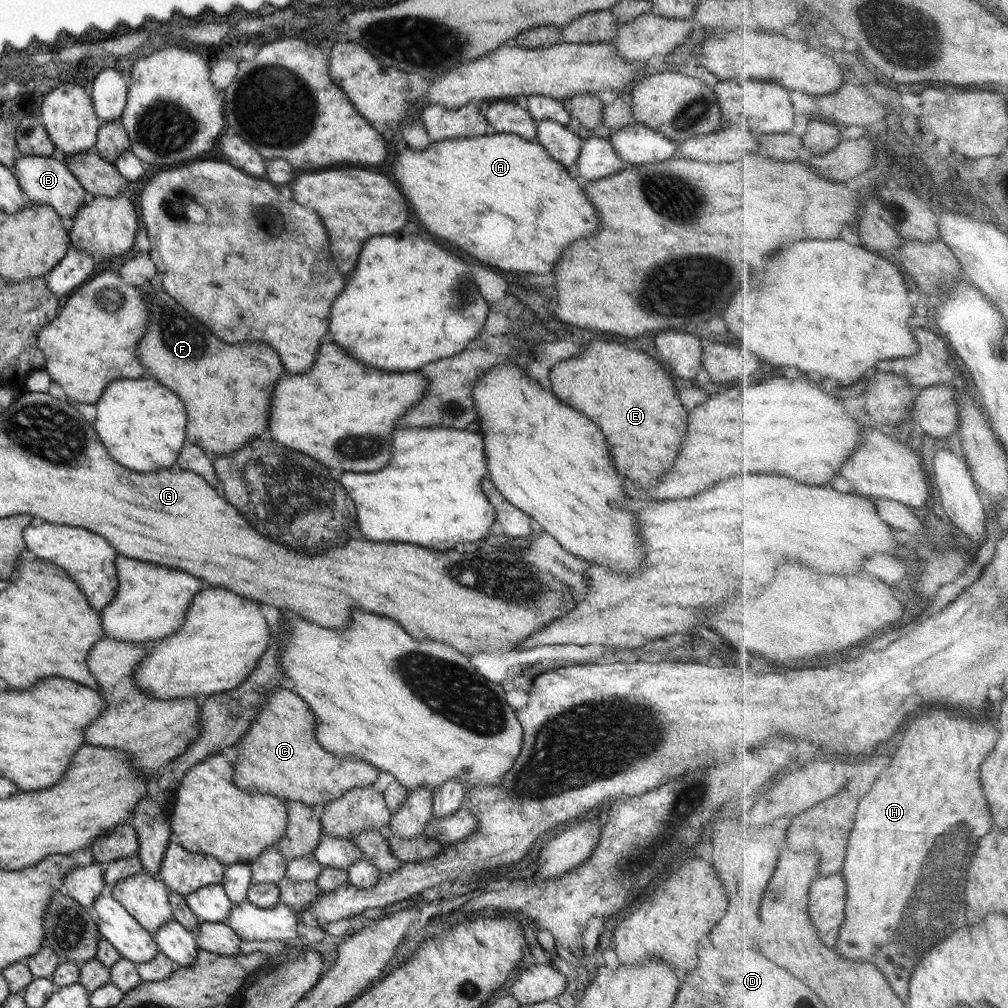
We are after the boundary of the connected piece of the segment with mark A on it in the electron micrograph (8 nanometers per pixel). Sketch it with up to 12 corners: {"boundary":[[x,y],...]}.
{"boundary":[[517,134],[404,148],[426,230],[550,274],[598,230],[584,190]]}

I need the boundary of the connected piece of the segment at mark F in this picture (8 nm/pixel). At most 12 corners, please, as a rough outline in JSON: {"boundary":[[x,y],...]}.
{"boundary":[[146,282],[146,372],[186,406],[178,466],[222,495],[212,457],[266,430],[284,372],[222,344]]}

